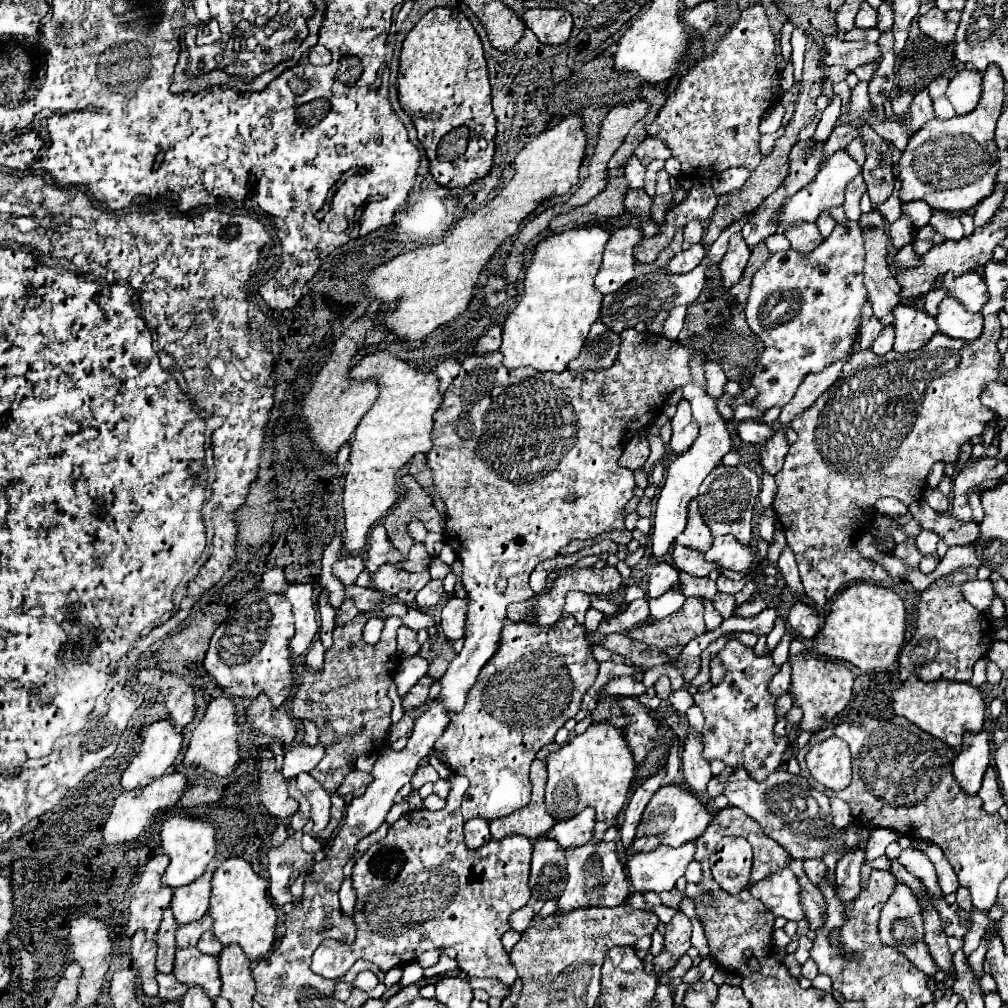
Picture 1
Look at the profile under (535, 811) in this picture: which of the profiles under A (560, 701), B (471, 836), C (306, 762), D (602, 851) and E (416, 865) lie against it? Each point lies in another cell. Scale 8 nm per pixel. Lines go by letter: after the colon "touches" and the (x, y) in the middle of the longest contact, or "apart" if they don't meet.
A: touches (530, 795)
B: touches (489, 830)
C: apart
D: apart
E: touches (513, 834)

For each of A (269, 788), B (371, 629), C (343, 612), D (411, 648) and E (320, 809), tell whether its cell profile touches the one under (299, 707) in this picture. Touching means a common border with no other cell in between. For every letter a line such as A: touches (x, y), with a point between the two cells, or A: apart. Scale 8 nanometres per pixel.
A: apart
B: touches (380, 633)
C: touches (347, 622)
D: touches (396, 642)
E: touches (319, 783)

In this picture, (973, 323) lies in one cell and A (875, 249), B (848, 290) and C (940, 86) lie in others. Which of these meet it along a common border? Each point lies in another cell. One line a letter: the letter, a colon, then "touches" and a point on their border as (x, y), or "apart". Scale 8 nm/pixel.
A: apart
B: apart
C: apart

